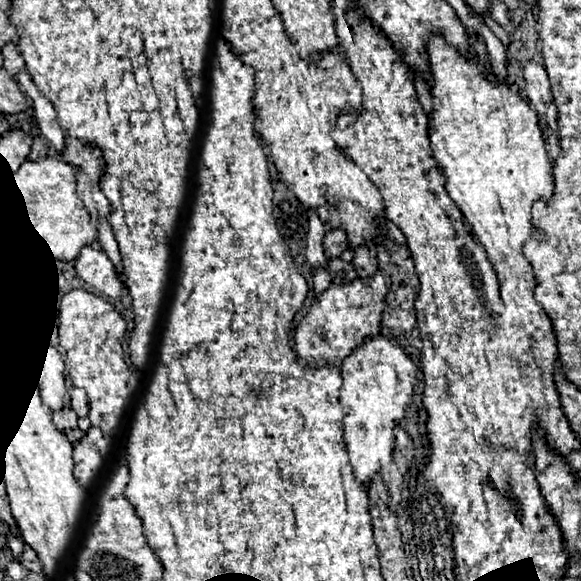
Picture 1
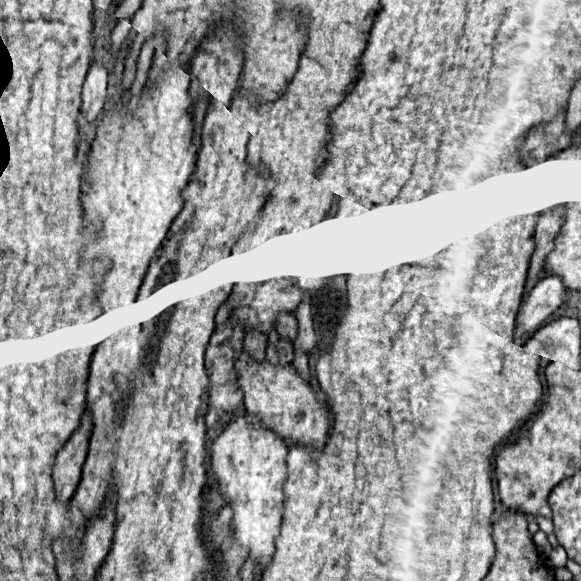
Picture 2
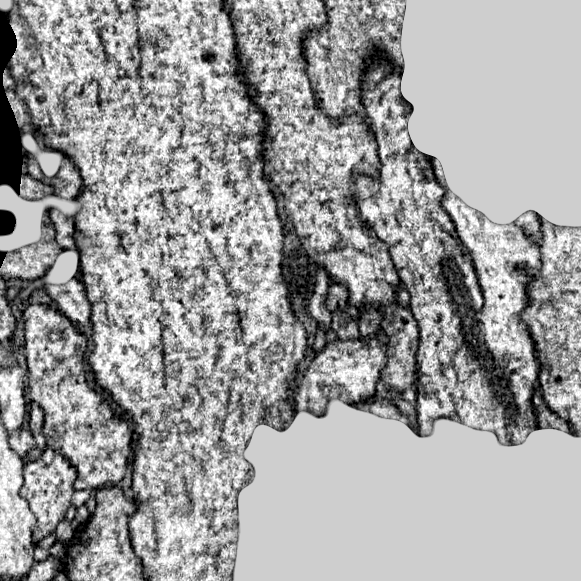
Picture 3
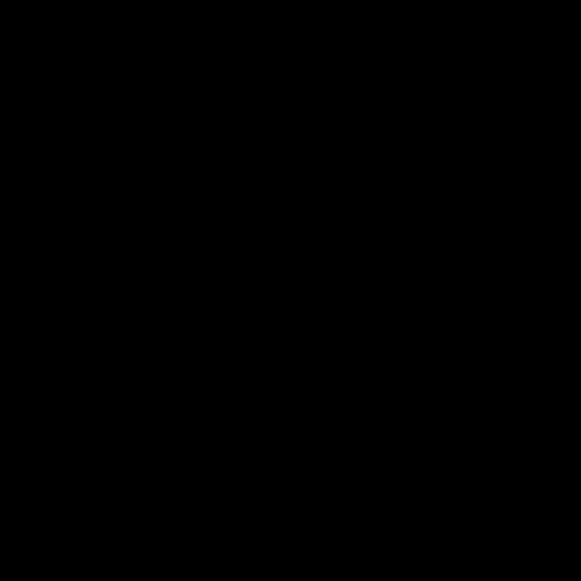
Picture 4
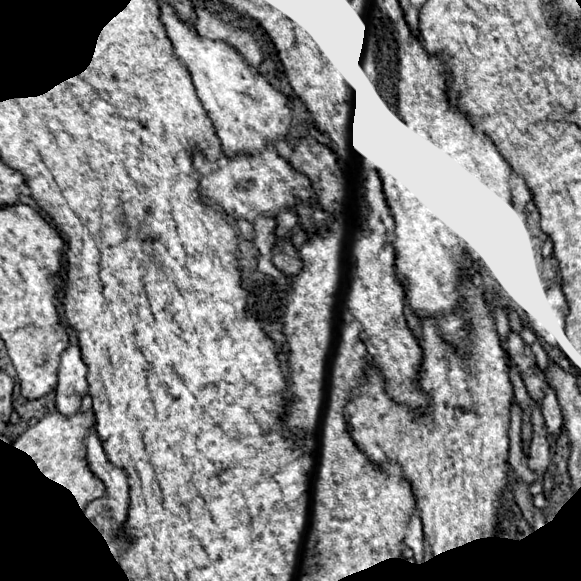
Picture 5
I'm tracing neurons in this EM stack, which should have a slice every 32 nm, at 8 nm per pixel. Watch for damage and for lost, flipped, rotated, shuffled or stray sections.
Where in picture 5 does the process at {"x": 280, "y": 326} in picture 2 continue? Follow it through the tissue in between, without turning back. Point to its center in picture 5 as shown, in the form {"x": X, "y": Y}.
{"x": 282, "y": 257}

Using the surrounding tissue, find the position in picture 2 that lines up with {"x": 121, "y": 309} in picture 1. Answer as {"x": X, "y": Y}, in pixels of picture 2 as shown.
{"x": 523, "y": 338}

